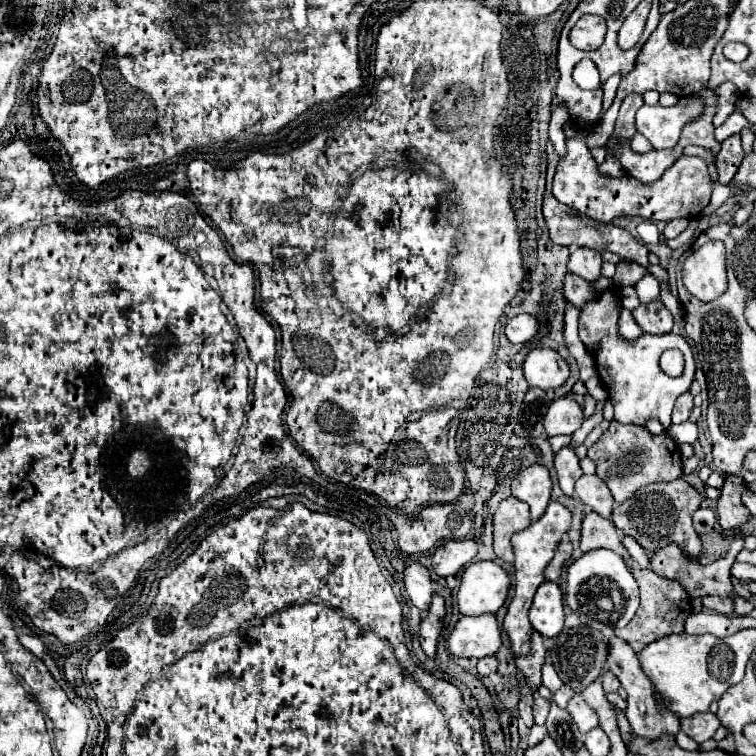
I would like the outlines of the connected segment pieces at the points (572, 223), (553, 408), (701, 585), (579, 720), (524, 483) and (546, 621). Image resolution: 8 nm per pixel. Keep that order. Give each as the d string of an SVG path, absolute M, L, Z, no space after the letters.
M547 143L547 187L545 187L545 199L543 199L543 215L545 215L545 221L547 221L551 241L557 243L557 245L563 245L563 247L577 245L577 247L589 247L589 249L595 249L595 251L611 251L611 253L617 253L625 259L633 259L635 263L647 267L649 265L649 261L647 261L649 251L629 231L625 231L621 227L615 227L613 223L597 223L591 217L581 215L579 211L555 201L555 197L551 193L551 183L553 183L553 173L555 173L557 161L559 161L559 155L555 153L553 145Z
M561 397L549 405L545 415L545 431L549 437L553 435L573 435L583 423L583 409L571 397Z
M737 533L737 537L733 537L728 552L725 557L721 557L714 562L714 565L701 565L697 561L689 561L683 551L677 547L677 545L667 545L665 549L659 549L653 553L653 571L661 577L667 577L667 579L673 579L673 581L679 581L679 585L683 585L687 589L687 595L691 599L697 599L697 597L705 597L705 595L717 595L717 597L729 597L733 599L733 609L737 615L749 615L753 611L753 603L739 597L735 591L733 591L733 583L731 583L730 569L738 553L743 549L745 545L745 539L743 539L743 533Z
M573 695L573 699L567 705L567 711L571 713L571 717L577 723L581 733L587 733L599 725L597 713L583 701L583 695Z
M537 463L523 469L511 483L513 495L531 507L531 521L537 521L545 513L551 499L551 489L553 485L547 467Z
M545 581L533 599L529 621L543 637L555 637L563 629L563 593L557 583Z

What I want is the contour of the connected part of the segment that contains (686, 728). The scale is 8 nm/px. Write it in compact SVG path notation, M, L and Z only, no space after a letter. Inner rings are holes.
M711 711L697 713L697 715L691 715L691 717L681 719L681 731L687 733L697 743L709 741L715 735L715 731L719 729L719 725L721 723L719 723L717 715L713 715Z

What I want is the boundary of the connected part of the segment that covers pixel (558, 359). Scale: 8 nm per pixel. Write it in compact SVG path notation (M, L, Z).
M537 347L527 353L523 361L523 373L531 387L555 389L567 381L569 365L557 351L549 347Z

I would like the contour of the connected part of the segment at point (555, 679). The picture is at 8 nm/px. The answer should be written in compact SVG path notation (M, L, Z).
M545 663L545 665L543 665L543 685L545 685L551 693L555 693L555 691L563 685L563 681L561 681L561 679L559 679L559 675L555 673L553 665L549 665L549 663Z

